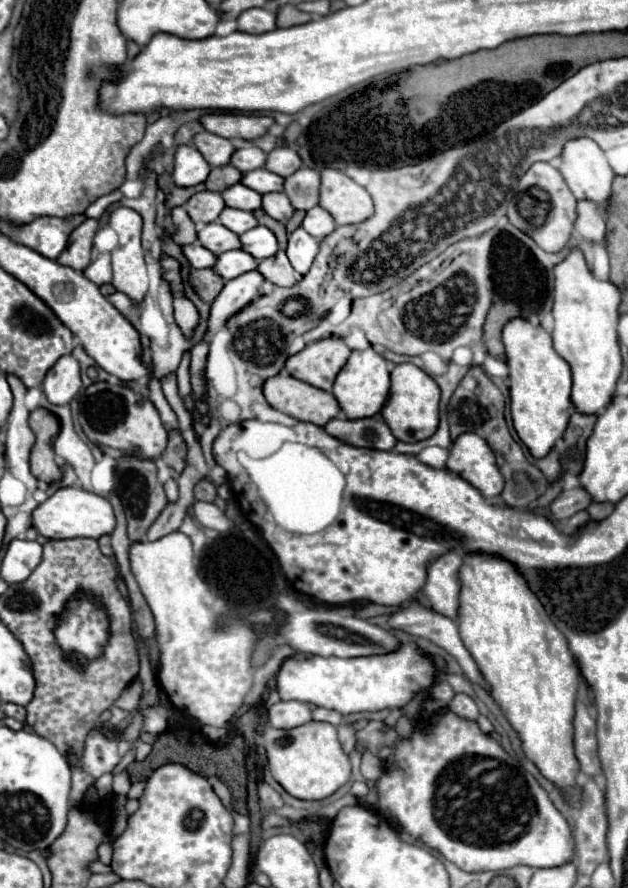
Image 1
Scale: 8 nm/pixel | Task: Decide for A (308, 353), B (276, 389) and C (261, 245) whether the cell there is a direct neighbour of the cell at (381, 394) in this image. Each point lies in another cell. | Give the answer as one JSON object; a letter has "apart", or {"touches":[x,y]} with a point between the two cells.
{"A":{"touches":[340,370]},"B":{"touches":[337,401]},"C":"apart"}

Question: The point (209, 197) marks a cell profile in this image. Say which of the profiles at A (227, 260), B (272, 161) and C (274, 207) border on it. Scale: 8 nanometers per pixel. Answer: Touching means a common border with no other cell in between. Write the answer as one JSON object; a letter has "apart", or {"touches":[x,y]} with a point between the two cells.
{"A":"apart","B":"apart","C":"apart"}

